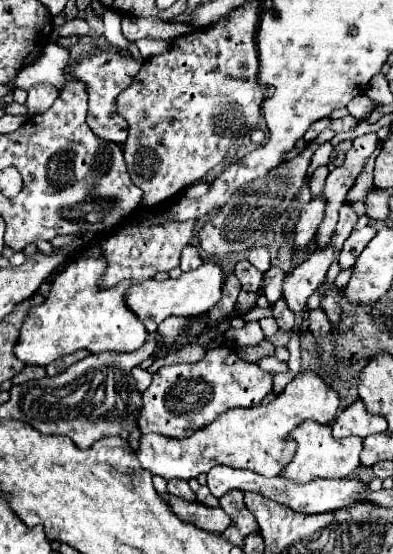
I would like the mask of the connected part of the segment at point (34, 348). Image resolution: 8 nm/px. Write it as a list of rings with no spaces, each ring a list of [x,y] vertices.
[[[80,257],[70,261],[52,281],[52,291],[46,301],[34,307],[22,329],[16,343],[16,357],[26,365],[42,365],[56,361],[62,355],[74,353],[78,349],[90,349],[92,353],[102,351],[136,351],[146,339],[148,331],[128,311],[124,303],[124,291],[134,285],[134,281],[118,283],[116,287],[100,287],[100,279],[106,271],[104,257]]]

